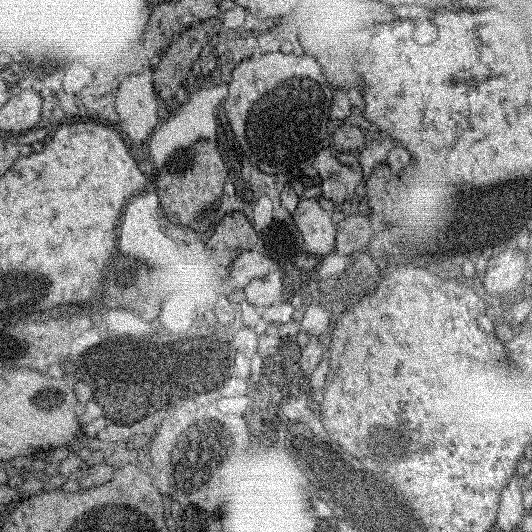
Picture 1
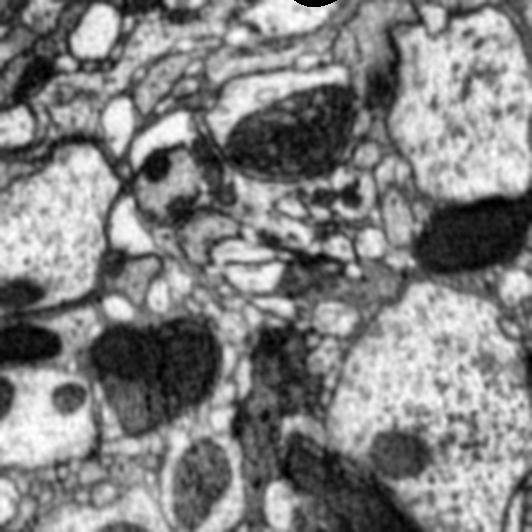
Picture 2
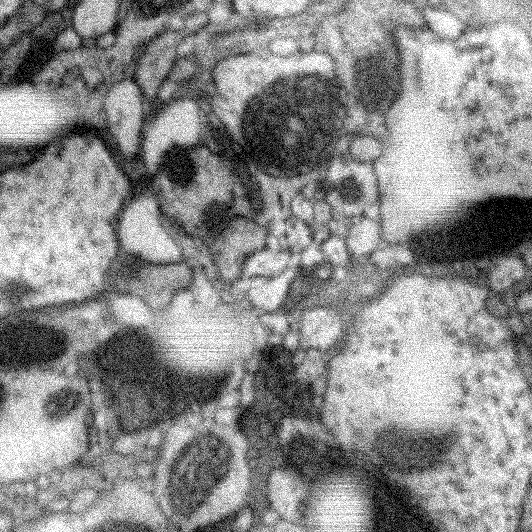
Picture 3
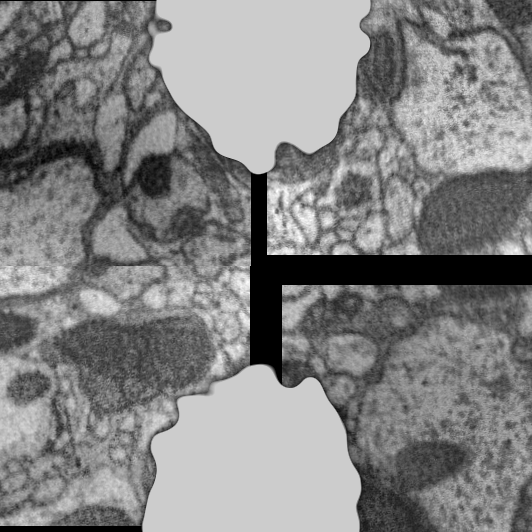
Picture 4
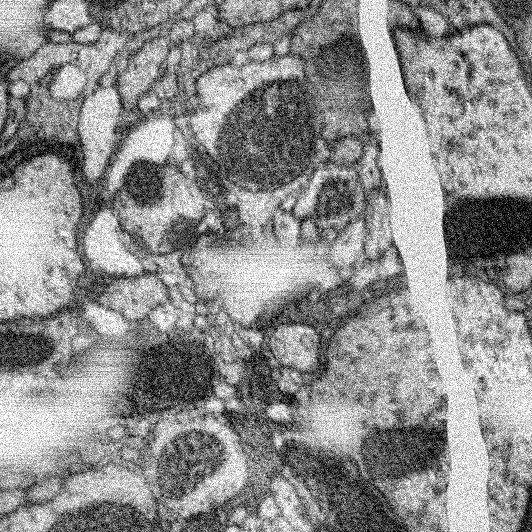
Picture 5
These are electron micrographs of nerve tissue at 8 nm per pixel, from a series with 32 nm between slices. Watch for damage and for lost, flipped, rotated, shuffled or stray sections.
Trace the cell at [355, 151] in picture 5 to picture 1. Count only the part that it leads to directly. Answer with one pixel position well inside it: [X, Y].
[348, 138]

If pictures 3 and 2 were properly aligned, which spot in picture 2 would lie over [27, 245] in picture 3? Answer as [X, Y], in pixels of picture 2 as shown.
[34, 249]

